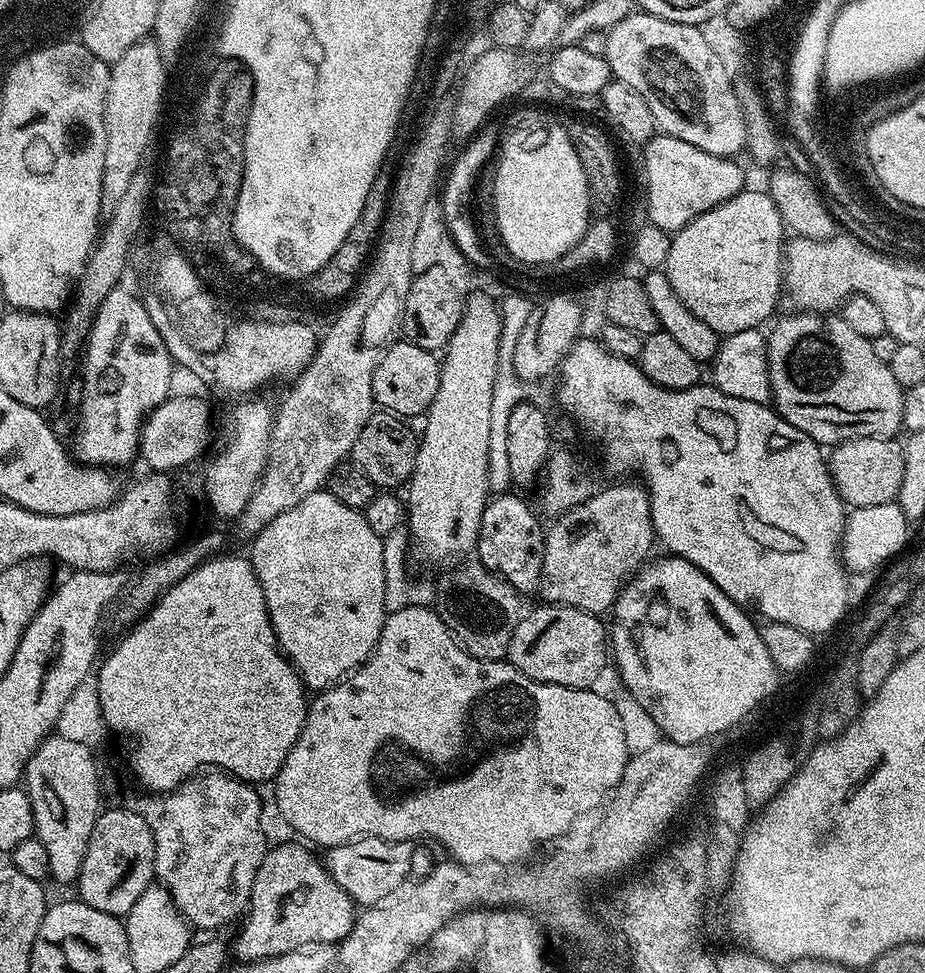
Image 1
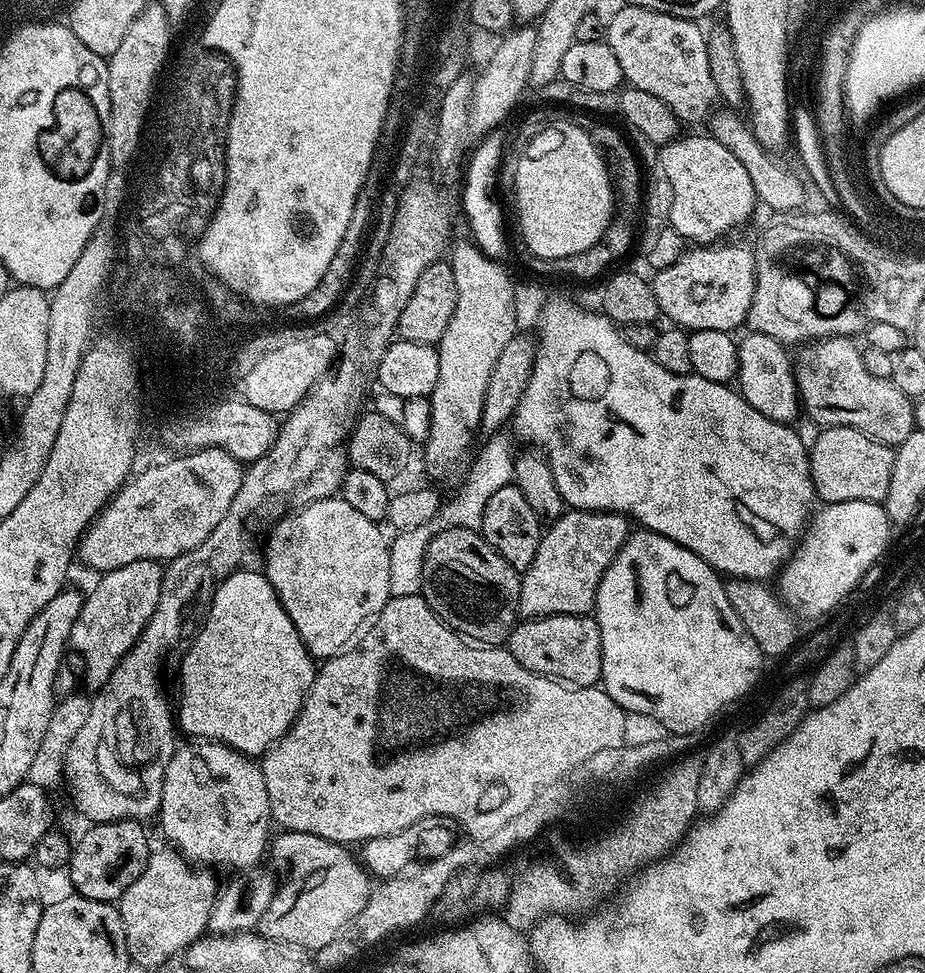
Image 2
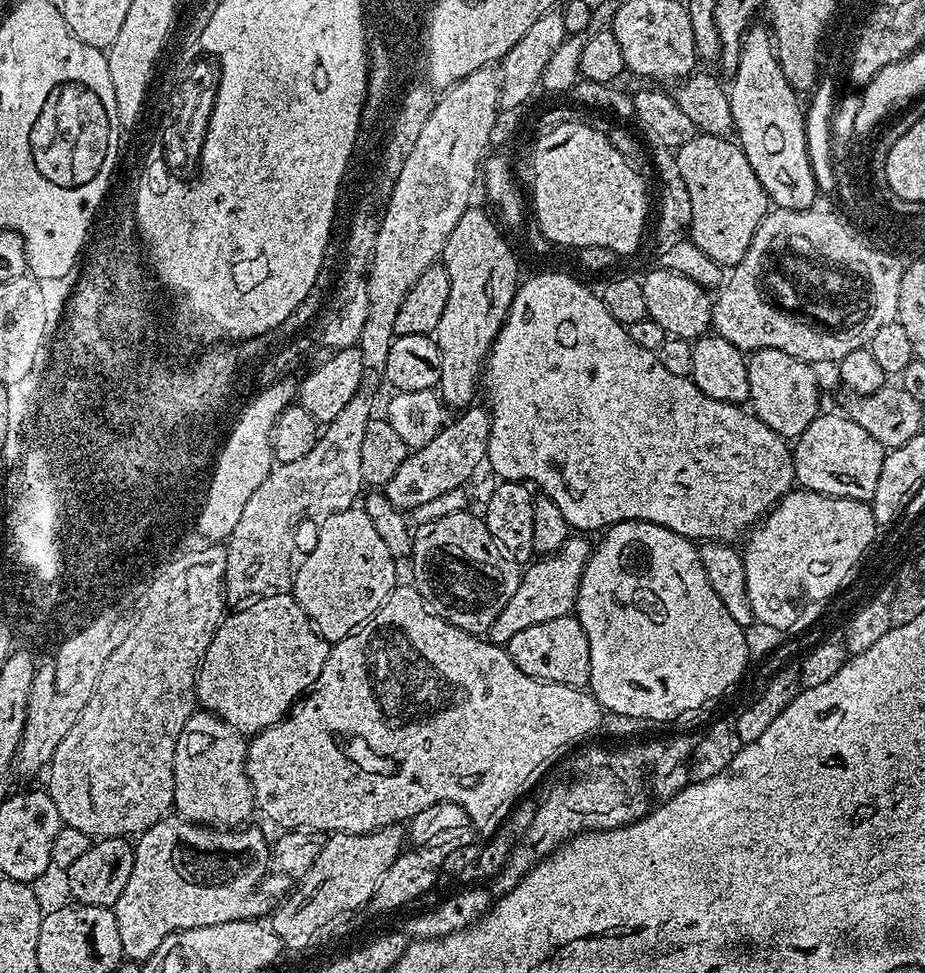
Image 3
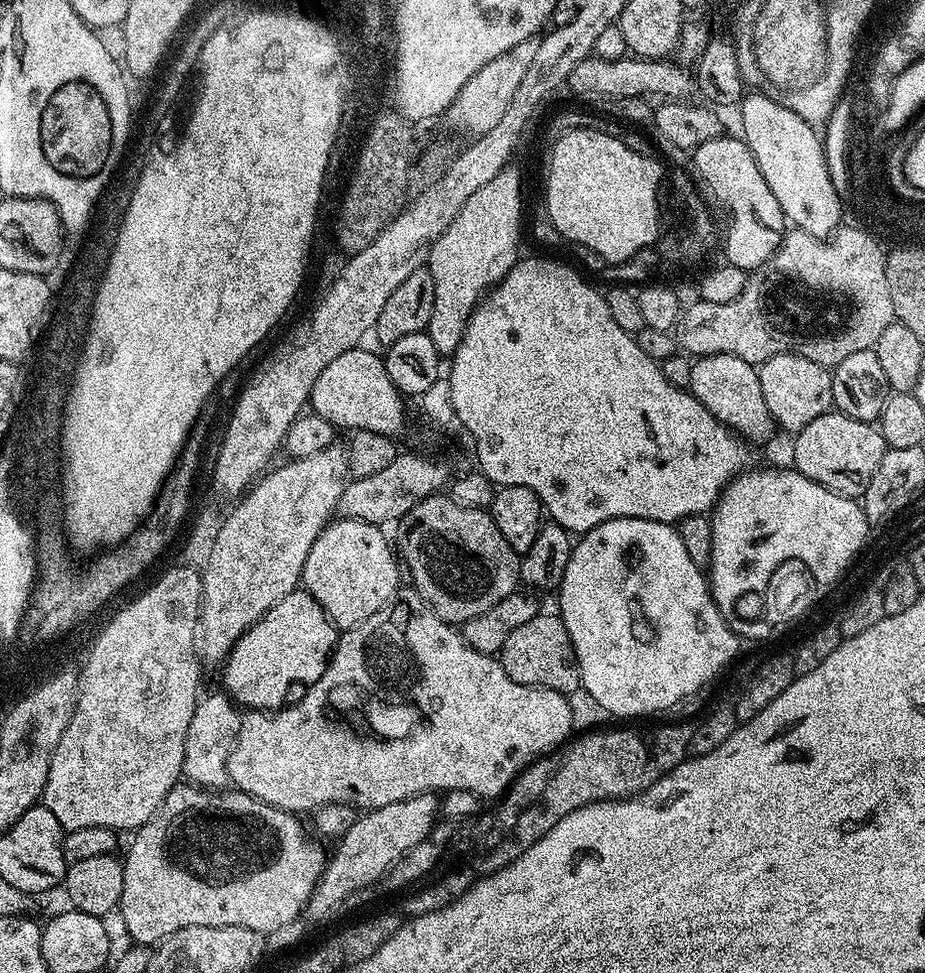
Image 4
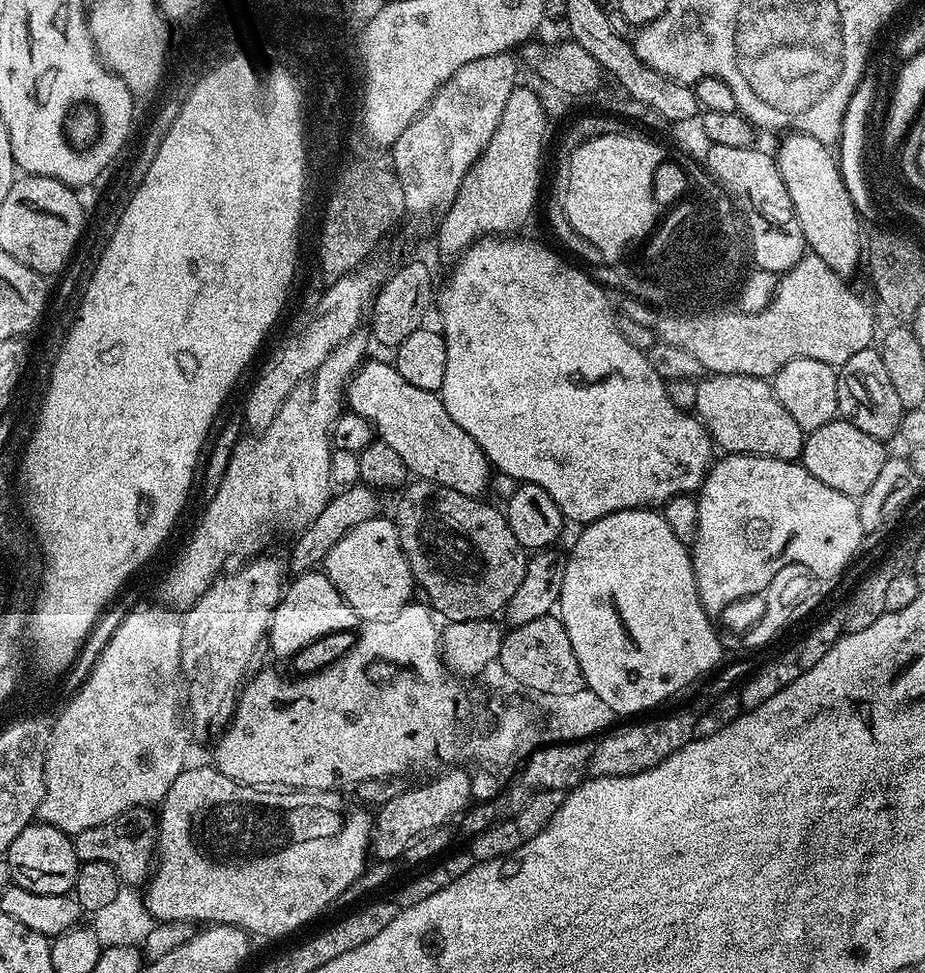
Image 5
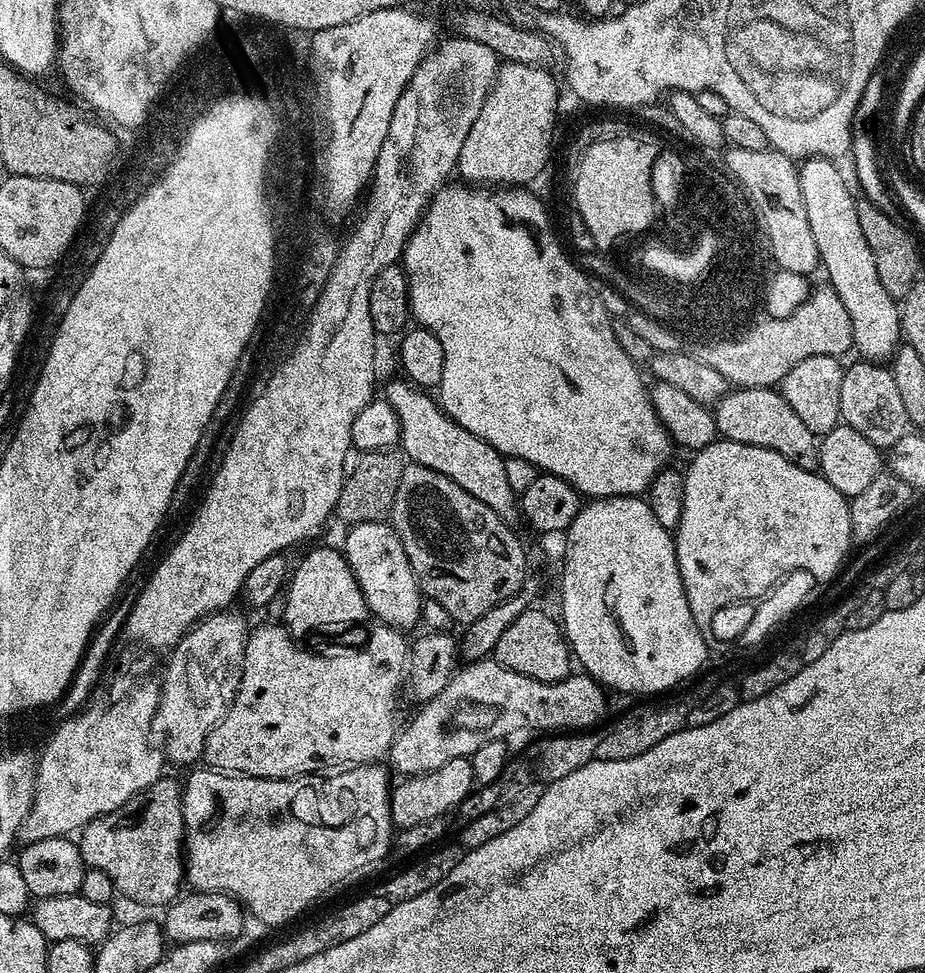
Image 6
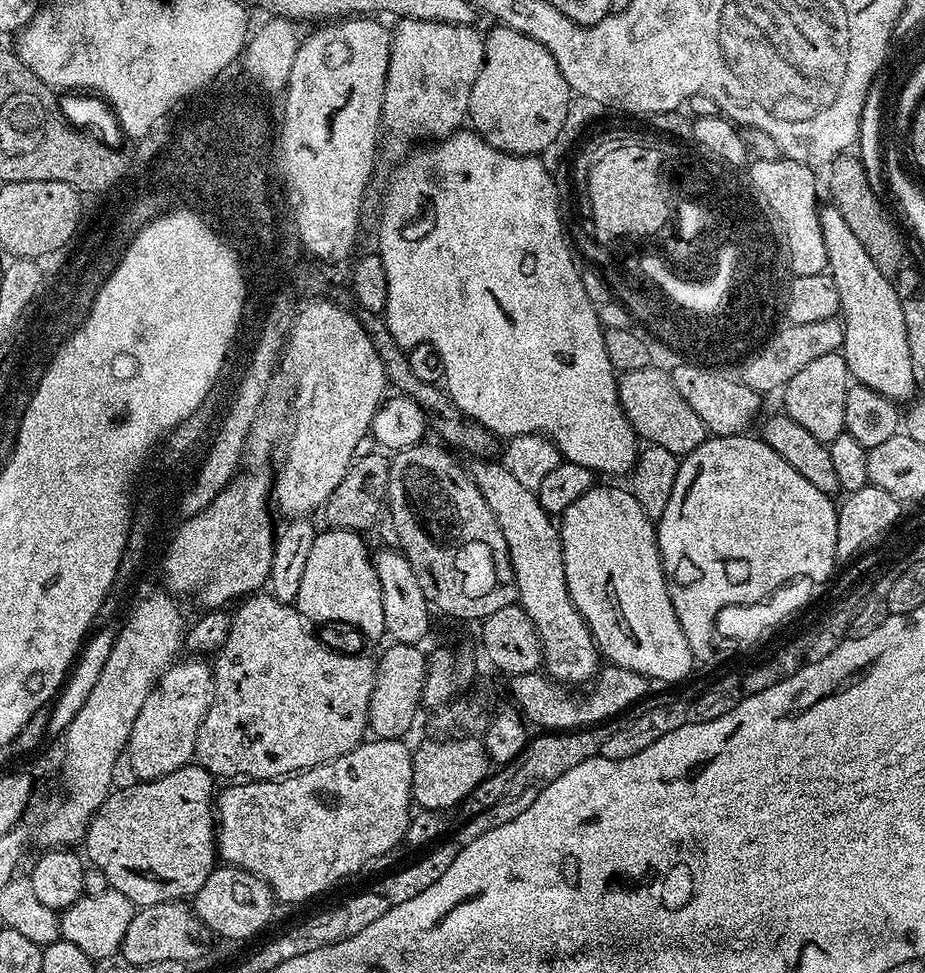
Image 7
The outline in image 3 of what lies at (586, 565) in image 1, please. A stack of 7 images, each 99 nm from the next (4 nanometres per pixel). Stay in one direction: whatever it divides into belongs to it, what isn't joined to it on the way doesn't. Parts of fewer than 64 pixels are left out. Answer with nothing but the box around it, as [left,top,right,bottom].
[487,535,593,646]

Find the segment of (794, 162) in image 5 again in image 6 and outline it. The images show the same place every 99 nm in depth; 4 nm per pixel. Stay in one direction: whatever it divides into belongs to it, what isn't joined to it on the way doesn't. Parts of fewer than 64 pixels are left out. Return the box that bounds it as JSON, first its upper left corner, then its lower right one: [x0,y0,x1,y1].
[799,158,902,362]

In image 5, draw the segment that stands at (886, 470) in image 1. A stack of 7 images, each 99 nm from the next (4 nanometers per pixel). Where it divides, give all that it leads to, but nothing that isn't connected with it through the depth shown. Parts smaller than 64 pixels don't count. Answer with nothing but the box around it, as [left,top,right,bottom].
[799,418,890,498]

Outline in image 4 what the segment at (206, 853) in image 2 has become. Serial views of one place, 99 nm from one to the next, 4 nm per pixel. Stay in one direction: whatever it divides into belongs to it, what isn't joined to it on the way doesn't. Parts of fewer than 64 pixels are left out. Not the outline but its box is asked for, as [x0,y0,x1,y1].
[183,692,241,786]

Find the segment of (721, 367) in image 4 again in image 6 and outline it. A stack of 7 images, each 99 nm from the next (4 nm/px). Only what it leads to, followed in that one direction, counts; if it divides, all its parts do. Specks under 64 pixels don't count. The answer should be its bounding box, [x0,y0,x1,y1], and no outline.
[714,387,820,469]

